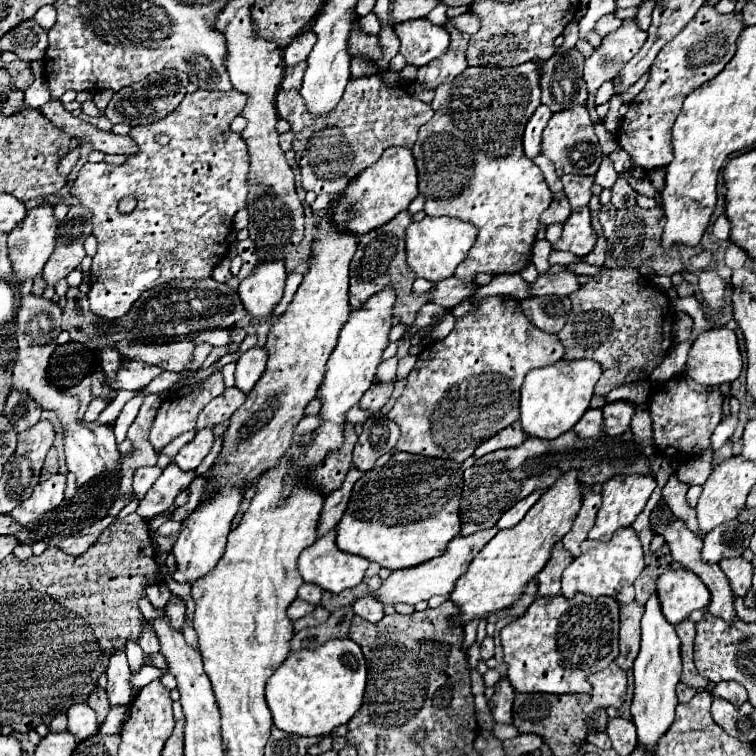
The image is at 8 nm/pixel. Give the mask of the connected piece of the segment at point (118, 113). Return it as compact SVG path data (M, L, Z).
M163 70L161 74L153 74L137 84L125 86L121 90L117 90L111 98L111 102L105 108L105 116L113 122L125 122L129 126L137 126L137 124L149 124L155 122L163 116L167 116L169 112L173 112L173 108L177 108L177 104L183 100L183 96L187 94L185 86L189 84L189 78L185 72L179 70Z

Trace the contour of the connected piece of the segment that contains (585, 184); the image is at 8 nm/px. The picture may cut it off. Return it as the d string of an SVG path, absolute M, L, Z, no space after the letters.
M563 176L561 182L565 186L565 196L571 204L571 210L579 210L589 204L593 176Z

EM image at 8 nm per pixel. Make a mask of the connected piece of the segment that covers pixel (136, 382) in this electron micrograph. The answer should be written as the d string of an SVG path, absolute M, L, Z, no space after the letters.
M127 362L119 366L119 374L115 380L105 378L105 384L109 384L115 390L131 390L131 392L139 392L143 390L153 378L161 376L163 370L159 366L153 364L145 364L145 362Z

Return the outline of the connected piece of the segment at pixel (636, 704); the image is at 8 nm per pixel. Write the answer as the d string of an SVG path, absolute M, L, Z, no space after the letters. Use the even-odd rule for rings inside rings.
M653 592L645 604L645 614L641 618L641 632L643 632L641 652L633 664L635 694L631 704L631 716L633 716L633 724L637 726L639 744L643 744L647 750L653 750L657 740L673 724L675 706L677 706L675 686L679 684L679 676L681 676L679 638L677 638L675 626L669 624L661 612L657 592Z

